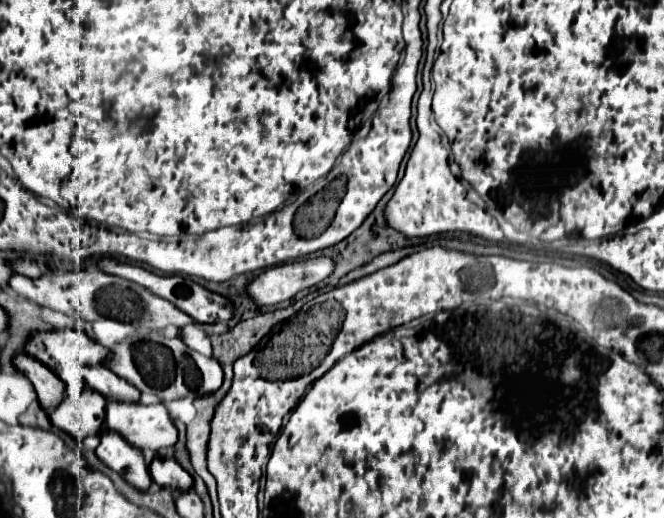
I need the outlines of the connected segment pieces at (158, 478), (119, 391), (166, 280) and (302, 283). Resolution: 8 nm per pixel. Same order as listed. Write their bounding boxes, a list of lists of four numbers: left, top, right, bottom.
[[149,457,193,489],[81,365,139,401],[97,257,233,323],[247,257,335,307]]

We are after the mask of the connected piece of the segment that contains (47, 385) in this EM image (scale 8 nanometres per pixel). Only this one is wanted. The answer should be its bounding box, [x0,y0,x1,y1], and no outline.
[13,353,63,409]

